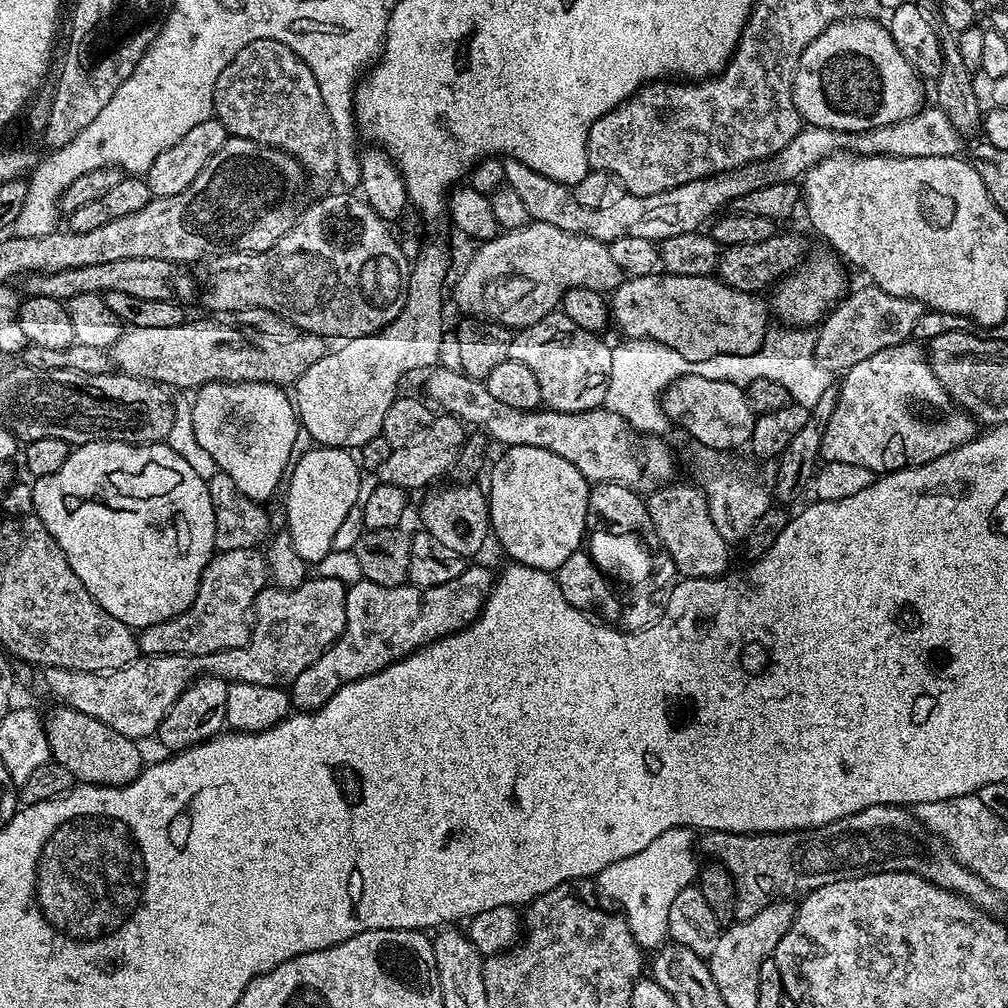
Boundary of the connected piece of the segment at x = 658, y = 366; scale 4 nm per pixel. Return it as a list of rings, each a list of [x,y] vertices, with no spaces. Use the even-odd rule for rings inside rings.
[[[804,326],[779,327],[769,331],[764,337],[764,344],[754,354],[718,354],[713,360],[702,362],[690,362],[682,358],[678,350],[670,350],[670,346],[662,346],[653,340],[621,339],[621,344],[611,345],[610,382],[604,404],[614,414],[626,418],[626,422],[630,422],[630,426],[637,432],[658,437],[663,437],[664,431],[670,427],[668,415],[664,413],[663,394],[674,381],[683,376],[712,376],[715,380],[741,386],[758,382],[758,378],[770,378],[786,386],[791,403],[801,404],[810,410],[818,406],[822,394],[833,387],[833,373],[823,368],[820,359],[816,357],[815,331]]]

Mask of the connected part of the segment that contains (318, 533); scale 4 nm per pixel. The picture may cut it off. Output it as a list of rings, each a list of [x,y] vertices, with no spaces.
[[[321,445],[314,446],[311,447],[310,450],[306,451],[304,455],[297,457],[297,460],[293,463],[287,481],[287,484],[289,484],[286,492],[286,522],[288,524],[286,525],[286,531],[294,545],[294,550],[301,555],[304,561],[308,562],[309,564],[315,564],[316,562],[321,561],[326,554],[332,551],[335,531],[338,530],[339,524],[341,524],[343,519],[346,518],[350,510],[354,507],[357,507],[357,504],[359,503],[362,494],[362,488],[360,492],[360,476],[362,477],[362,470],[359,466],[359,461],[355,458],[355,455],[351,451],[343,448],[332,448]]]

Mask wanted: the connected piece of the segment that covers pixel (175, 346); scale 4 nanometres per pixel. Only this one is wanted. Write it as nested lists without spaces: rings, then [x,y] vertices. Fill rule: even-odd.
[[[189,319],[178,326],[125,327],[110,349],[111,367],[117,373],[151,380],[169,389],[198,390],[216,380],[223,384],[266,382],[295,386],[302,374],[330,351],[329,341],[322,336],[297,334],[294,338],[274,338],[257,335],[253,338],[231,323],[219,324],[216,321],[219,319],[208,319],[212,320]]]

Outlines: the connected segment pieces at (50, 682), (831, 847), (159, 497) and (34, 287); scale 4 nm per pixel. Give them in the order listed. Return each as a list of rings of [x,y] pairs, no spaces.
[[[313,575],[311,578],[302,582],[302,586],[297,588],[278,588],[269,586],[263,588],[258,594],[255,602],[257,609],[264,608],[264,613],[260,616],[260,621],[255,621],[254,627],[250,632],[250,639],[248,643],[241,646],[241,648],[231,648],[230,650],[222,650],[214,654],[206,654],[205,656],[145,656],[143,654],[136,657],[134,662],[130,662],[124,668],[119,668],[113,672],[83,672],[82,670],[70,670],[69,668],[44,668],[44,684],[57,696],[57,701],[66,702],[67,707],[78,710],[82,714],[90,714],[90,718],[98,718],[102,722],[106,722],[106,726],[110,726],[110,730],[118,730],[118,734],[126,734],[126,738],[135,740],[137,742],[143,741],[143,736],[148,736],[159,729],[162,718],[166,718],[166,714],[170,710],[170,706],[174,706],[174,702],[182,693],[186,691],[188,685],[196,679],[197,676],[217,676],[223,680],[227,680],[233,684],[238,682],[254,682],[258,686],[274,686],[275,688],[284,688],[290,686],[298,678],[298,674],[302,674],[302,670],[306,670],[310,666],[314,666],[314,662],[318,662],[318,658],[322,658],[322,654],[331,644],[336,642],[344,632],[346,626],[346,594],[348,593],[347,587],[342,582],[338,582],[338,578],[322,578],[321,576]]]
[[[879,804],[866,810],[858,810],[858,814],[850,814],[846,818],[838,818],[838,822],[830,822],[817,828],[803,828],[793,832],[708,832],[699,841],[698,848],[713,861],[724,865],[736,887],[736,919],[749,920],[762,910],[777,902],[787,901],[788,896],[799,897],[813,888],[821,888],[830,882],[842,882],[859,876],[869,876],[879,872],[913,872],[926,878],[931,884],[957,892],[992,914],[1002,902],[1002,896],[991,888],[974,870],[970,870],[950,851],[946,842],[938,838],[907,807],[898,804]]]
[[[95,440],[94,442],[86,442],[85,444],[77,444],[71,449],[66,458],[66,463],[62,465],[54,474],[49,476],[42,476],[31,481],[32,493],[34,494],[34,506],[32,512],[37,520],[42,522],[42,526],[46,526],[46,530],[50,530],[50,534],[54,538],[54,542],[58,542],[58,546],[62,546],[62,554],[66,554],[66,562],[70,562],[70,570],[74,570],[74,574],[78,574],[78,578],[82,582],[82,586],[86,586],[86,590],[90,590],[90,594],[98,602],[98,606],[102,606],[102,610],[106,610],[106,614],[110,614],[114,618],[118,618],[118,622],[122,622],[128,628],[139,630],[141,628],[149,628],[158,622],[166,622],[170,618],[174,618],[178,614],[182,614],[194,602],[194,598],[198,594],[198,586],[202,574],[206,570],[206,566],[214,553],[217,551],[216,547],[216,519],[214,518],[214,506],[210,498],[210,490],[208,489],[207,479],[199,477],[195,473],[193,467],[186,462],[185,458],[179,456],[178,453],[169,448],[167,443],[161,442],[159,444],[127,444],[126,442],[114,442],[113,440]]]
[[[122,258],[118,262],[98,262],[98,266],[78,266],[58,272],[29,272],[18,280],[18,288],[25,297],[41,296],[65,302],[78,294],[95,292],[107,294],[121,292],[130,298],[147,300],[183,301],[184,291],[191,286],[192,280],[183,263],[162,258]]]

